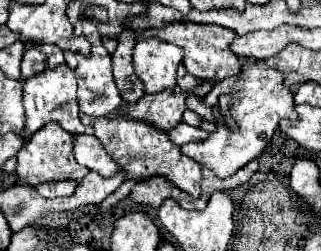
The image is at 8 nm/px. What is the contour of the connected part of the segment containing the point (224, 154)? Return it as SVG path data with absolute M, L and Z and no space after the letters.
M244 65L242 73L236 79L228 77L228 79L216 83L212 87L212 91L204 97L206 103L210 107L214 107L214 105L218 105L218 97L222 93L238 91L238 95L234 99L234 107L232 107L232 117L238 121L240 129L238 129L238 133L234 133L232 129L218 125L218 131L212 133L206 141L186 143L186 145L182 145L182 151L188 157L192 157L194 161L198 161L200 165L206 165L218 177L228 177L228 175L236 173L240 167L244 167L248 161L252 161L254 157L258 157L264 151L264 147L270 143L272 135L276 133L282 117L296 119L294 93L290 87L284 85L284 77L286 77L286 73L272 69L272 67Z

